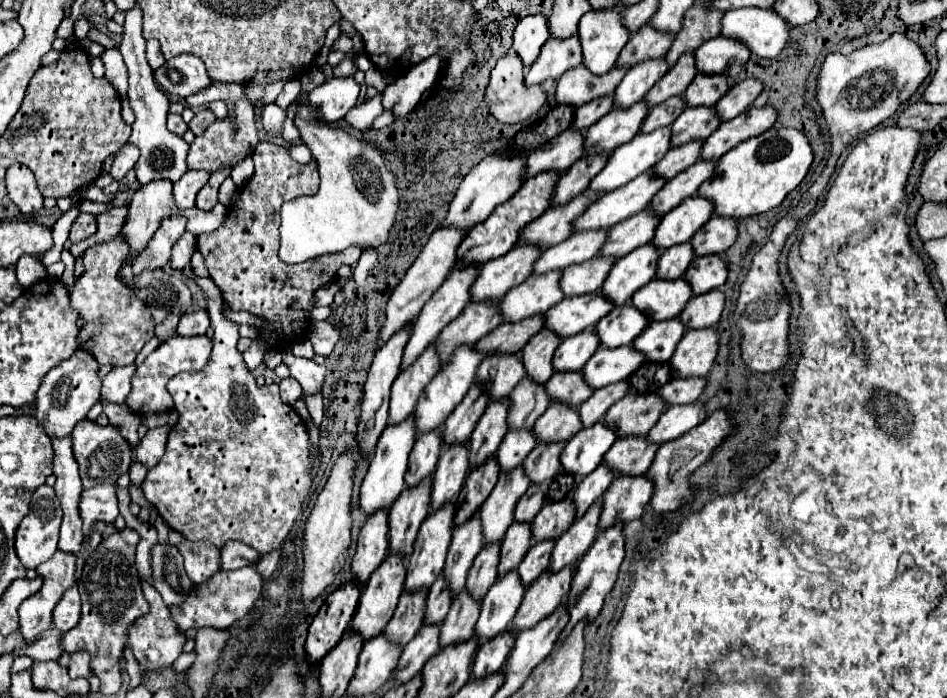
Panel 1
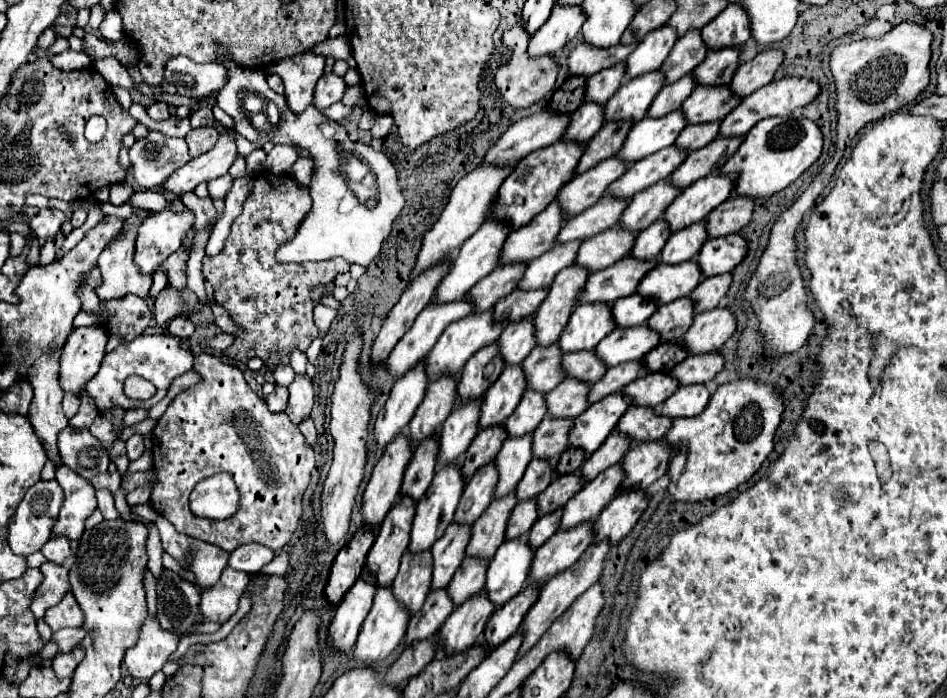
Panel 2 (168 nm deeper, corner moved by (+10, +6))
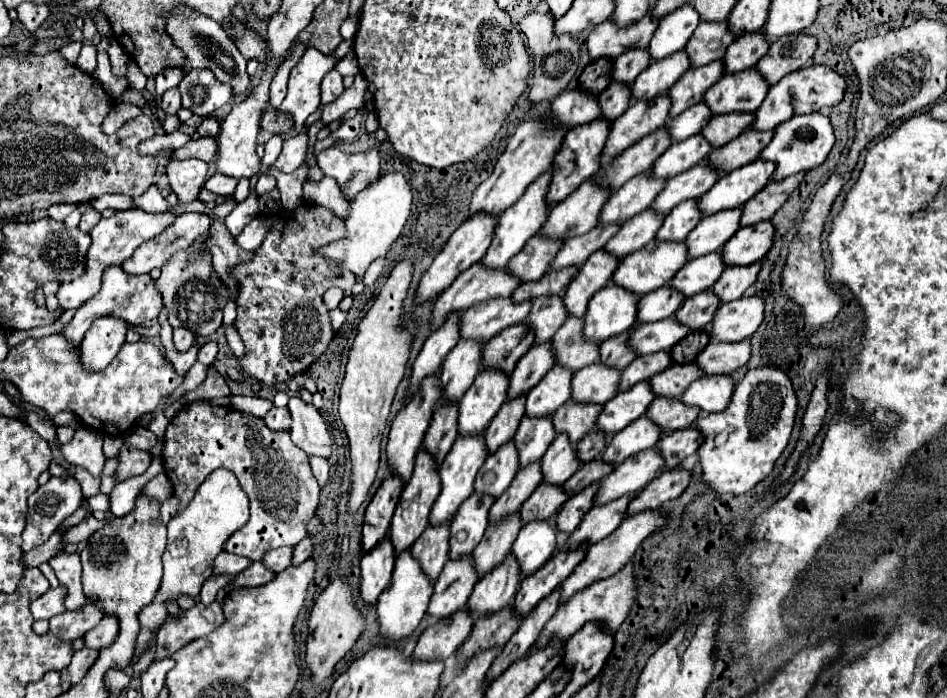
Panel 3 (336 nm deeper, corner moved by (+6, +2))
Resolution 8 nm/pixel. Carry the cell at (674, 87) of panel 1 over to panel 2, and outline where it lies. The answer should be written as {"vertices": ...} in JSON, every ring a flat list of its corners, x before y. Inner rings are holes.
{"vertices":[[694,28,692,32,686,32,674,44,666,62,660,68,666,76,666,84,672,84,672,82,680,80,682,76,690,74,692,68,696,68,696,64,700,64,706,54,708,54,708,46,704,44,700,30]]}

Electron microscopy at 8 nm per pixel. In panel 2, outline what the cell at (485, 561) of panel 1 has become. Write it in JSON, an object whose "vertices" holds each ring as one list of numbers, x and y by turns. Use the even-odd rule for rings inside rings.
{"vertices":[[504,496,504,500,492,500,490,506,484,510,480,520,472,526,472,538,466,548,468,556,486,558,490,560,496,552,496,548,504,542,506,536,506,522,510,518,510,512,518,500,512,496]]}

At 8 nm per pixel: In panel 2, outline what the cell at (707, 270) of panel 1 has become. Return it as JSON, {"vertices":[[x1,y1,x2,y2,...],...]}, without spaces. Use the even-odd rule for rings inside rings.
{"vertices":[[732,234,708,240,698,252,698,264,706,278,716,274,726,274,732,272,744,260,746,252,748,252,746,238,740,234]]}

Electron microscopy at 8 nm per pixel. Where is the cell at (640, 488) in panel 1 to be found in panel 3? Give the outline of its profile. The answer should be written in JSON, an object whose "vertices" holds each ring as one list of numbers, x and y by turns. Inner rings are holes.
{"vertices":[[686,428,686,430,676,430,672,434,662,434,656,448,664,458,664,468,670,470,676,468,686,456,694,454,700,442,702,442,700,432,696,432,696,428]]}

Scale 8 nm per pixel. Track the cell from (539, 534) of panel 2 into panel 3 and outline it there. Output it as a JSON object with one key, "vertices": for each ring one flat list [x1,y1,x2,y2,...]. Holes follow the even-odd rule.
{"vertices":[[596,484,592,488,584,488,584,492,578,492,576,496,568,498,562,508,556,514,556,530,558,532,574,532,576,526,580,524,582,516,592,508,592,492,596,492]]}

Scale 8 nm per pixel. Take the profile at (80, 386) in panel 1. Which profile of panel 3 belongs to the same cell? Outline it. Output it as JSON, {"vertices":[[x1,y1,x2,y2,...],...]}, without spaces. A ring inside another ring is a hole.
{"vertices":[[112,316,96,320,96,324,92,324,80,344,82,368,88,372,104,370,116,358,120,346,124,344,126,328,128,324]]}

